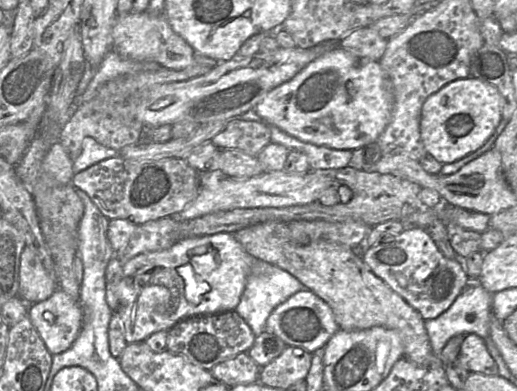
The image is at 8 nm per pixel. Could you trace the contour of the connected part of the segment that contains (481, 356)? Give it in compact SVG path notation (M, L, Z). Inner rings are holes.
M467 334L457 357L461 365L470 372L484 375L498 375L498 366L490 355L486 343L477 334Z

